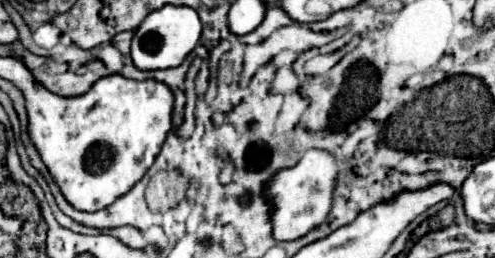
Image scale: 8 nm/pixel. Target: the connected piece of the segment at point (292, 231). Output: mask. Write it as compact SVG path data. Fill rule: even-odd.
M309 149L295 167L283 169L273 179L267 181L267 195L273 197L275 203L271 221L273 221L273 237L277 241L299 239L315 225L325 221L331 207L331 191L335 187L335 177L337 177L335 159L327 151Z

